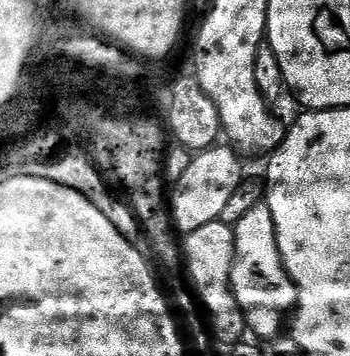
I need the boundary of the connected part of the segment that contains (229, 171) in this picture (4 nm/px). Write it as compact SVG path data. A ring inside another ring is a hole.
M232 146L208 147L206 151L196 152L190 159L193 160L186 165L177 188L174 191L172 188L171 191L171 218L174 228L181 233L188 233L201 228L202 225L218 222L227 201L234 196L243 180L241 174L243 159Z

